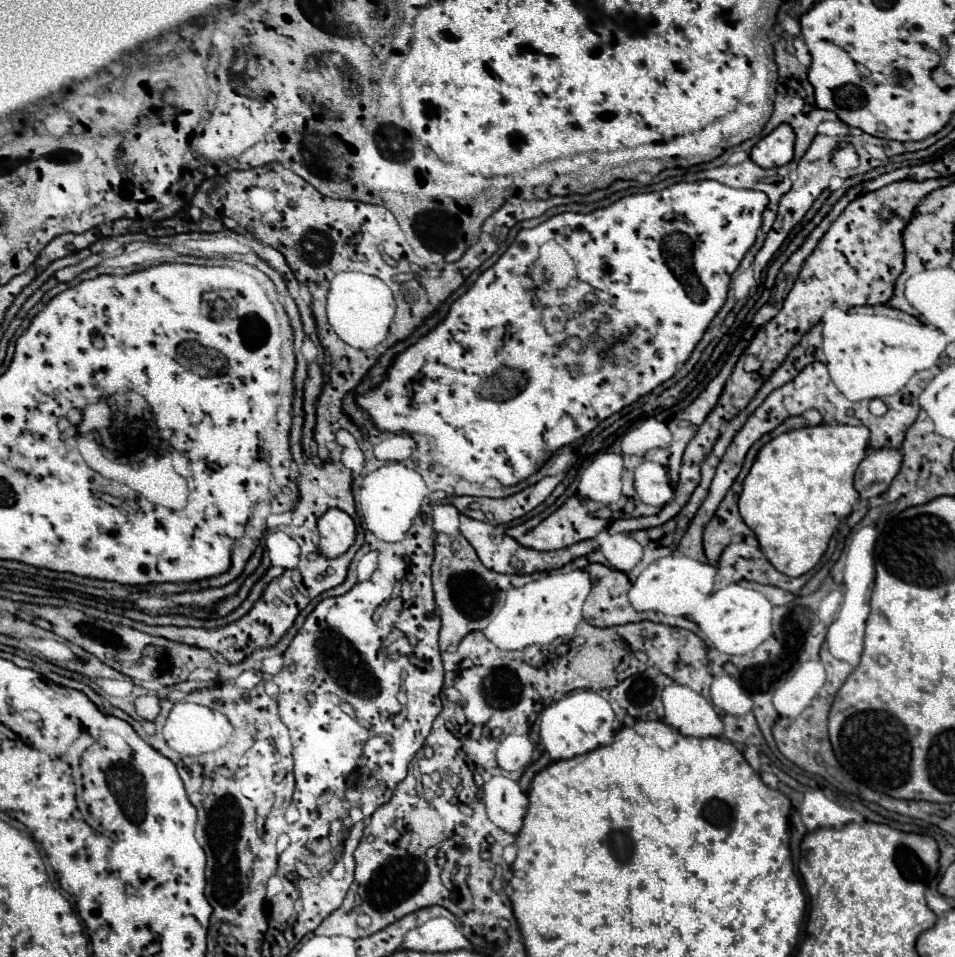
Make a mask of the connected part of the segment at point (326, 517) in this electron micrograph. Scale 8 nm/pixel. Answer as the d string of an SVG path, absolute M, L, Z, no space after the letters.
M331 508L319 518L317 530L321 536L317 544L319 554L327 560L345 554L355 540L355 524L351 516L339 508Z

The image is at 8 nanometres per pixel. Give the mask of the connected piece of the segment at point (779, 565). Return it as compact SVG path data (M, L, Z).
M817 424L779 434L759 450L743 482L739 512L779 572L795 578L821 560L839 518L847 518L859 502L853 476L867 446L869 430L865 426Z

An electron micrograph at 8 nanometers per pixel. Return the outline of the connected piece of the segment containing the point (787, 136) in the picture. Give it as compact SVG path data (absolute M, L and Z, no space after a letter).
M781 124L769 136L761 138L753 146L751 160L761 168L783 166L793 158L793 144L795 144L793 128L789 124Z

